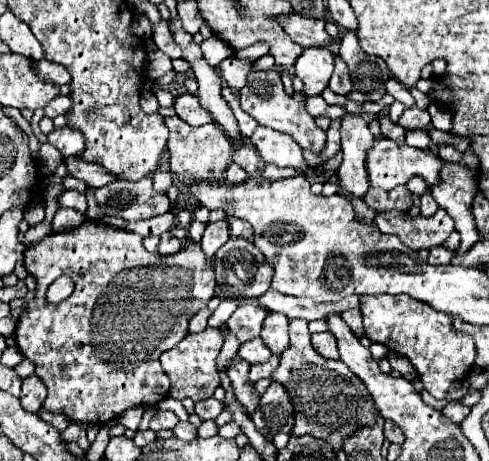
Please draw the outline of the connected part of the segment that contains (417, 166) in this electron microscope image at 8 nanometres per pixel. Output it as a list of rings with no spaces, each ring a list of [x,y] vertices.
[[[375,140],[375,146],[369,150],[367,154],[367,172],[369,172],[369,182],[371,186],[379,186],[383,190],[393,190],[395,186],[399,184],[407,184],[407,180],[411,180],[413,176],[419,176],[427,182],[427,186],[435,186],[441,182],[439,174],[441,174],[441,168],[443,168],[443,162],[437,154],[433,154],[431,150],[421,150],[421,148],[411,148],[407,144],[399,144],[399,142],[393,142],[393,140]]]

